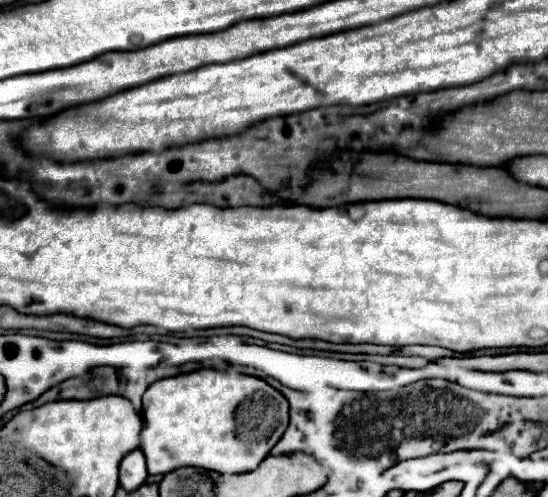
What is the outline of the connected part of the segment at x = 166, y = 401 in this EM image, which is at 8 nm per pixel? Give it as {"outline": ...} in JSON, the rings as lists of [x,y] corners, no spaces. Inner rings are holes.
{"outline":[[[198,369],[160,379],[144,393],[144,429],[140,449],[146,455],[148,473],[164,475],[180,465],[204,467],[218,473],[244,473],[258,467],[268,455],[276,437],[264,439],[264,449],[252,451],[246,441],[236,437],[234,411],[248,395],[256,391],[254,377],[236,371]]]}

